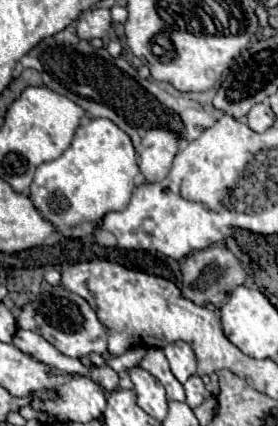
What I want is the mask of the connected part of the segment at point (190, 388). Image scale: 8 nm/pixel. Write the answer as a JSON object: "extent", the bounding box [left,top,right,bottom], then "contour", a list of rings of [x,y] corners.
{"extent":[184,376,206,408],"contour":[[[190,376],[186,382],[184,382],[184,390],[186,390],[186,404],[190,408],[196,408],[202,404],[202,400],[206,398],[206,390],[204,390],[204,384],[200,380],[200,376]]]}

